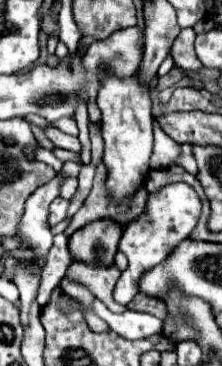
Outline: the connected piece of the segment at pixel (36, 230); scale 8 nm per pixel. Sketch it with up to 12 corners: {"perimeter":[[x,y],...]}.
{"perimeter":[[62,176],[40,186],[26,200],[18,226],[24,244],[38,254],[32,264],[46,264],[52,246],[50,202]]}

